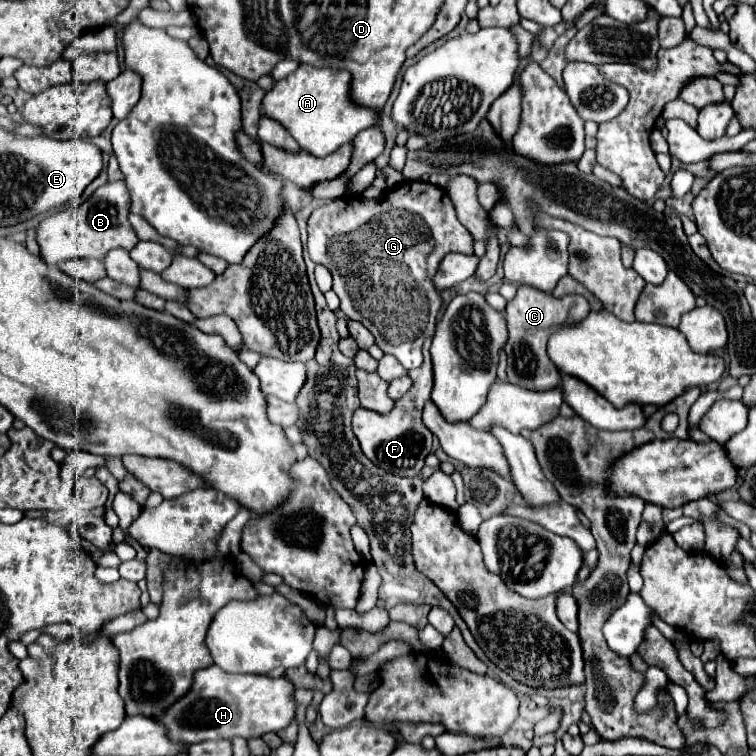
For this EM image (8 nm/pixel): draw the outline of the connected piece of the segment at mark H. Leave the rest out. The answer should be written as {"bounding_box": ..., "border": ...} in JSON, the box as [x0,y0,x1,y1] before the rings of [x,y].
{"bounding_box":[153,666,295,744],"border":[[[209,666],[195,672],[191,690],[171,704],[161,716],[153,716],[165,726],[171,740],[193,744],[203,740],[231,740],[233,736],[255,738],[267,732],[279,732],[289,726],[295,716],[291,698],[293,684],[285,678],[267,678],[253,674],[227,674],[219,666]]]}

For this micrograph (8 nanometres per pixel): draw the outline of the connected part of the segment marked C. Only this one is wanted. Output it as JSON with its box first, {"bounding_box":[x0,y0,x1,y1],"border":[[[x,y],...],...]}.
{"bounding_box":[505,286,575,392],"border":[[[519,286],[517,296],[505,308],[505,316],[509,324],[509,342],[505,346],[505,352],[507,352],[507,364],[509,364],[507,376],[511,384],[517,384],[527,390],[535,390],[535,392],[553,390],[559,386],[561,372],[547,354],[547,342],[555,330],[567,324],[565,320],[569,320],[571,316],[573,300],[575,300],[573,294],[563,298],[553,298],[535,288]]]}

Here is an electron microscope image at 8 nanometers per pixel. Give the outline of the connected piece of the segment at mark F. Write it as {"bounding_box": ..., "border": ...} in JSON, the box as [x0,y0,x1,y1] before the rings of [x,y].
{"bounding_box":[353,342,433,476],"border":[[[429,342],[423,344],[423,364],[411,370],[409,376],[413,378],[413,388],[407,392],[407,396],[395,402],[395,408],[389,414],[377,414],[367,408],[357,408],[353,414],[353,432],[361,444],[363,454],[375,466],[383,468],[385,472],[399,474],[399,476],[417,476],[425,464],[425,456],[431,452],[433,434],[429,432],[429,428],[425,428],[421,420],[423,406],[431,400],[431,390],[433,390]]]}

